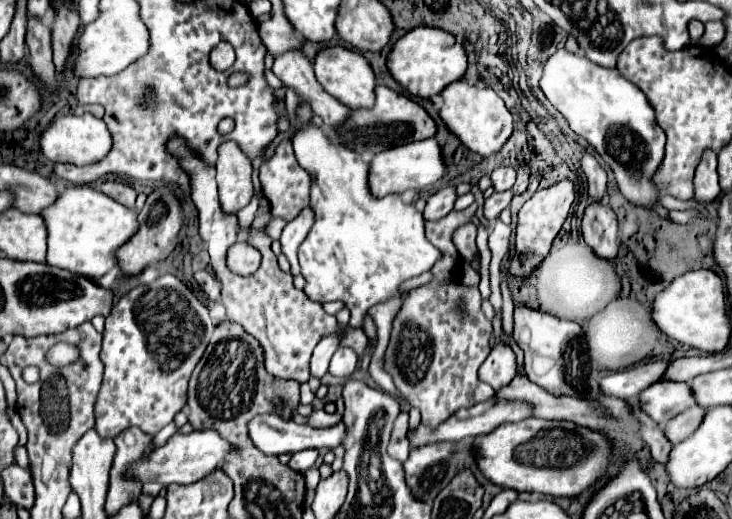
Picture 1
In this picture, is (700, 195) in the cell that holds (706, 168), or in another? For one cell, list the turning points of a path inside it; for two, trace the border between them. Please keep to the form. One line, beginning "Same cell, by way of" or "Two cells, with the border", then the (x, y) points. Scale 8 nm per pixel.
Same cell, by way of (699, 182)

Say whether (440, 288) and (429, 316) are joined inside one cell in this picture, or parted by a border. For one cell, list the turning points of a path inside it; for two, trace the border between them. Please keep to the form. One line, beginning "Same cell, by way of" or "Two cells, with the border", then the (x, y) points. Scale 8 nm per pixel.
Same cell, by way of (432, 303)

